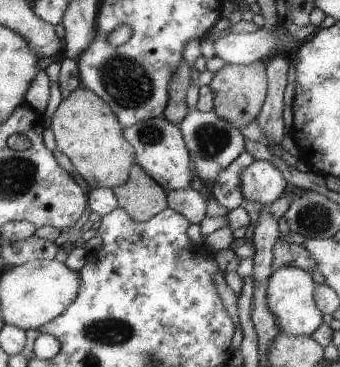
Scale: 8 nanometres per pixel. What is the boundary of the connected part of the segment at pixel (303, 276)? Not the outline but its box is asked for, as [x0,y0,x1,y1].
[268,265,324,336]

